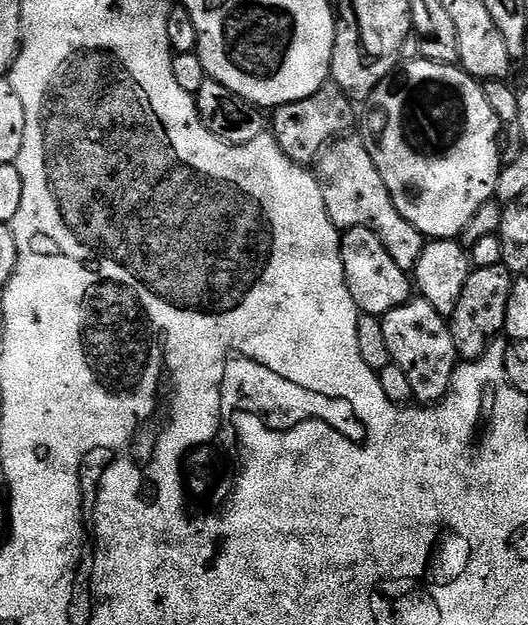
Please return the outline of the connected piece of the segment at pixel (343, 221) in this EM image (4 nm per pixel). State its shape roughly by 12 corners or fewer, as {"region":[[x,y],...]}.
{"region":[[361,137],[318,156],[339,231],[375,230],[401,270],[428,240],[400,216]]}

